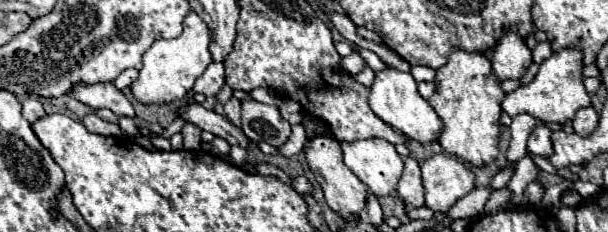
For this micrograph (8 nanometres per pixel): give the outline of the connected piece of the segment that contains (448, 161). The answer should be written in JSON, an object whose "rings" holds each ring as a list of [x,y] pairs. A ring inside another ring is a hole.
{"rings":[[[432,155],[422,163],[426,207],[448,211],[460,197],[474,189],[474,175],[466,163],[452,155]]]}

